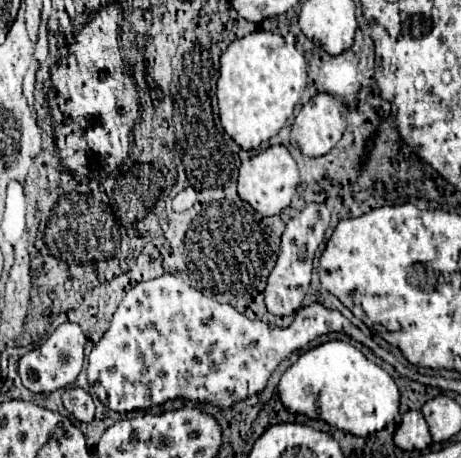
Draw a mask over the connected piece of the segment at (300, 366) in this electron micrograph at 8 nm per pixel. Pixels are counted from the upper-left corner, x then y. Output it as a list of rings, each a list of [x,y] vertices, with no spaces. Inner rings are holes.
[[[342,340],[324,342],[302,354],[280,378],[278,394],[290,412],[318,418],[316,406],[320,406],[324,422],[354,436],[380,432],[396,418],[400,406],[400,392],[394,378],[370,362],[358,348]]]

